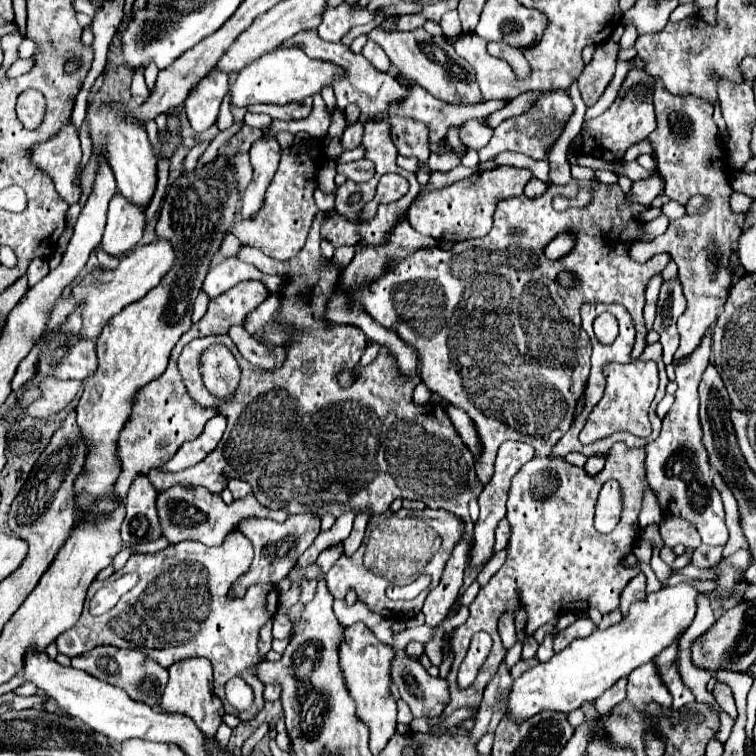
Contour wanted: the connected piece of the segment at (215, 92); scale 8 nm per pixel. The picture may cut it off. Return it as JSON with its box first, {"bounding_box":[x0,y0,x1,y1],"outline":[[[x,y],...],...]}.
{"bounding_box":[184,74,228,132],"outline":[[[214,74],[202,78],[202,86],[198,86],[198,90],[194,90],[194,94],[186,98],[184,110],[194,132],[204,132],[216,124],[218,110],[226,96],[226,90],[228,90],[228,76]]]}

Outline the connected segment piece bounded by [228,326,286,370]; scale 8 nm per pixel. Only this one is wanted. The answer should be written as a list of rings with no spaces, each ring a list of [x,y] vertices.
[[[234,326],[234,330],[229,330],[229,336],[232,336],[232,340],[236,342],[240,354],[252,362],[254,366],[262,368],[262,370],[274,370],[274,368],[280,368],[286,360],[286,352],[282,346],[276,346],[276,348],[266,348],[264,344],[260,344],[256,338],[252,338],[244,328],[240,326]]]

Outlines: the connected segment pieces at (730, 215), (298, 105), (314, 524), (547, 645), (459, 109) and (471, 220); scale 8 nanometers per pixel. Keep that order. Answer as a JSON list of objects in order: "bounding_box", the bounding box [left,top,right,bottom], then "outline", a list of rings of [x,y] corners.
[{"bounding_box":[630,80,746,362],"outline":[[[656,80],[654,88],[654,106],[658,128],[654,130],[654,134],[650,134],[650,140],[654,142],[658,172],[666,180],[664,194],[682,206],[688,204],[692,194],[704,194],[710,200],[708,212],[684,214],[684,218],[670,222],[668,230],[654,242],[634,242],[630,246],[630,258],[634,262],[648,262],[650,256],[668,252],[678,264],[680,282],[688,300],[686,312],[678,318],[680,346],[674,354],[674,362],[680,362],[700,346],[704,334],[716,322],[718,310],[726,304],[726,298],[730,296],[728,292],[734,282],[730,256],[738,252],[738,238],[744,230],[746,214],[734,214],[728,204],[732,186],[726,174],[726,164],[720,164],[718,126],[712,118],[712,106],[706,100],[692,94],[674,96],[662,86],[660,80]]]},{"bounding_box":[250,98,312,120],"outline":[[[306,98],[302,102],[290,102],[284,106],[250,106],[250,112],[262,112],[276,120],[292,120],[292,118],[306,118],[312,110],[312,100]]]},{"bounding_box":[238,514,320,588],"outline":[[[292,514],[286,518],[286,522],[278,524],[274,520],[254,520],[248,518],[246,522],[242,522],[240,532],[244,536],[248,536],[254,544],[254,562],[250,566],[250,570],[240,576],[238,584],[248,588],[254,584],[278,584],[296,564],[296,560],[304,554],[306,548],[310,548],[310,544],[314,542],[314,538],[320,534],[320,516],[316,514]]]},{"bounding_box":[536,630,556,662],"outline":[[[552,630],[550,634],[546,634],[544,642],[540,644],[540,648],[538,648],[538,652],[536,652],[536,658],[538,658],[540,662],[548,662],[548,660],[554,656],[554,650],[552,650],[552,640],[554,640],[554,636],[556,636],[556,630]]]},{"bounding_box":[396,84,506,142],"outline":[[[418,84],[408,86],[408,98],[396,106],[396,114],[424,120],[430,126],[430,142],[442,142],[446,132],[454,126],[464,124],[466,120],[483,118],[506,106],[503,100],[488,100],[477,105],[448,106],[446,102],[436,100]]]},{"bounding_box":[410,166,532,242],"outline":[[[500,166],[486,172],[474,172],[472,176],[454,182],[444,190],[436,190],[418,198],[410,208],[410,224],[420,234],[444,242],[460,242],[460,240],[484,236],[492,228],[492,214],[498,200],[520,196],[530,180],[532,180],[532,172],[526,168]]]}]

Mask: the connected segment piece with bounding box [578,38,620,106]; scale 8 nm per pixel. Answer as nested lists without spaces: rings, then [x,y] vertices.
[[[610,38],[596,46],[592,62],[584,66],[578,78],[578,86],[580,86],[580,94],[586,106],[594,106],[596,100],[604,94],[610,80],[614,78],[618,52],[620,52],[620,44]]]

